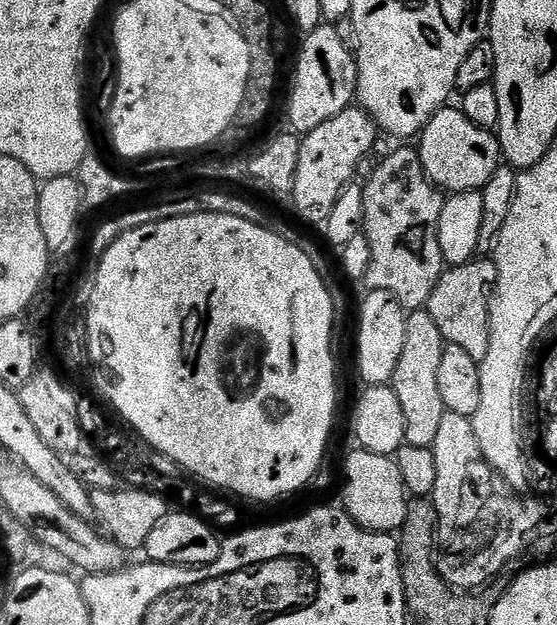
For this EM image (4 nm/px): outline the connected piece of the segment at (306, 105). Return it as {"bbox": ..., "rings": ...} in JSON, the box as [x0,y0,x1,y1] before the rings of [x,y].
{"bbox":[289,26,357,134],"rings":[[[322,26],[308,33],[301,44],[301,53],[297,56],[297,69],[293,72],[293,89],[289,92],[289,124],[294,133],[304,134],[323,126],[327,118],[335,118],[344,108],[354,103],[357,95],[357,61],[354,53],[343,46],[336,27]]]}

